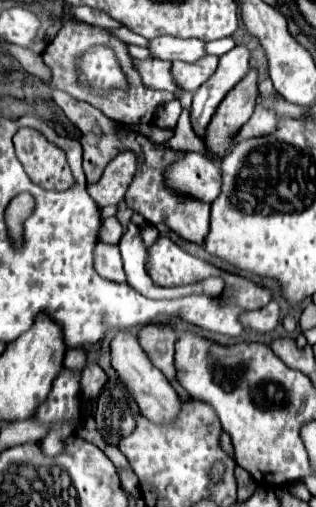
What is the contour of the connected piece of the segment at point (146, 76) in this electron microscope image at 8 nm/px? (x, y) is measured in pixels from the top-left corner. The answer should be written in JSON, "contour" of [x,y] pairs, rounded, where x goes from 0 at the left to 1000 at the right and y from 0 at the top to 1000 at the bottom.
{"contour":[[[424,114],[424,134],[443,142],[443,154],[456,162],[456,170],[468,174],[500,174],[500,178],[544,178],[563,193],[563,170],[557,162],[544,162],[544,146],[538,146],[538,126],[519,118],[494,118],[494,114],[462,114],[462,118],[437,118]]]}

